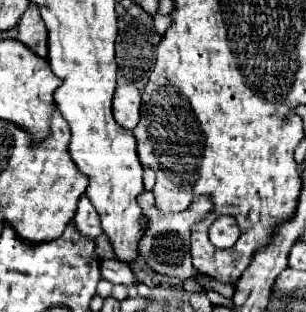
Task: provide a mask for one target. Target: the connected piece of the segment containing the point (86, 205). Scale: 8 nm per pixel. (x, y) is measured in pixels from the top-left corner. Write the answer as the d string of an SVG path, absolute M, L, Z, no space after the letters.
M82 195L78 203L78 211L74 215L74 227L78 229L80 235L96 239L102 233L102 227L98 227L98 213L94 211L92 203Z

